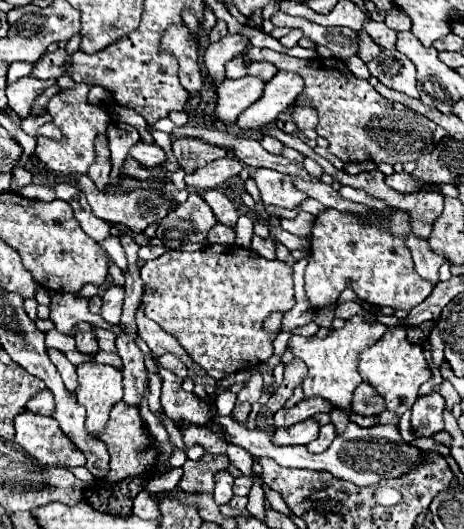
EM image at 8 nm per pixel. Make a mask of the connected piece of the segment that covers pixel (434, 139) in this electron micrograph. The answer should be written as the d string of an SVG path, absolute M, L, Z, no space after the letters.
M250 48L246 52L246 60L266 60L272 62L278 70L298 72L304 78L302 98L310 100L318 110L318 136L330 142L330 152L338 156L344 164L348 162L388 162L388 164L404 164L416 162L422 154L428 154L436 148L436 144L446 136L446 130L428 120L426 116L406 108L404 104L392 104L384 100L368 80L358 80L344 62L336 58L316 58L316 60L300 60L288 54L278 54L266 48Z

